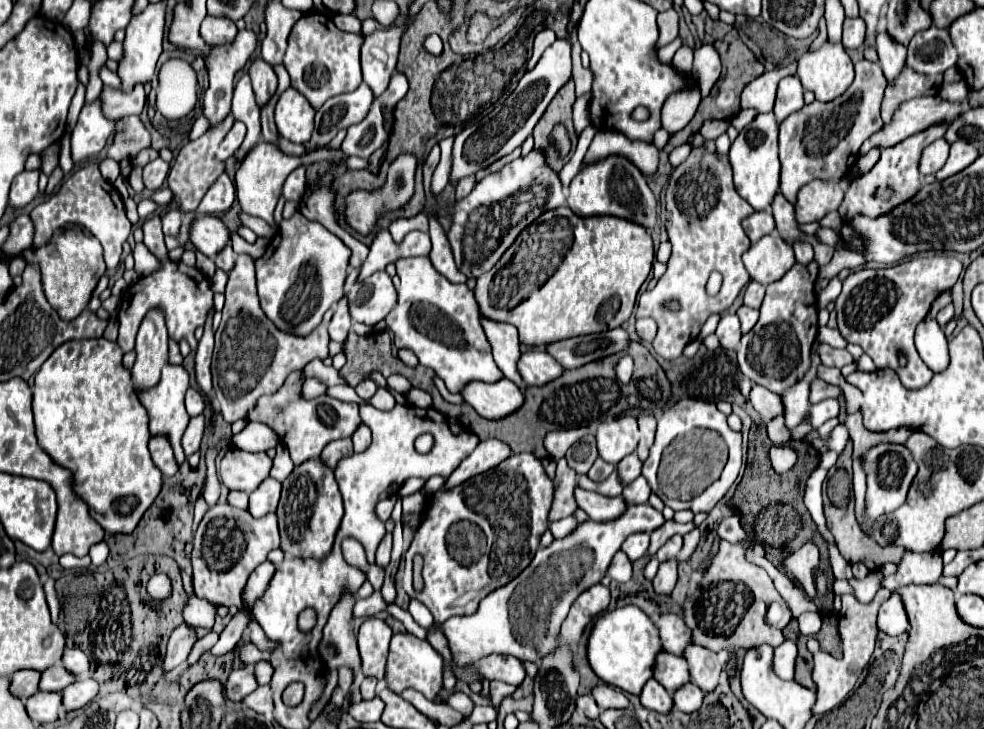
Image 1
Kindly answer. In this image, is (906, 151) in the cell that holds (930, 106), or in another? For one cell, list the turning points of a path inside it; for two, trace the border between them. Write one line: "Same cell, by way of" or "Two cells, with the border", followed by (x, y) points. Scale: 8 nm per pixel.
Two cells, with the border (882, 150), (898, 145), (898, 143), (905, 141), (908, 137), (921, 133), (924, 129), (929, 129), (932, 125), (948, 124)

